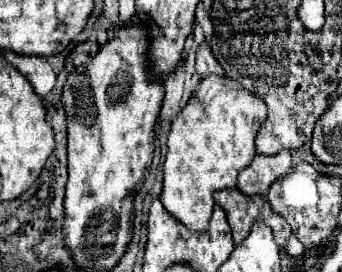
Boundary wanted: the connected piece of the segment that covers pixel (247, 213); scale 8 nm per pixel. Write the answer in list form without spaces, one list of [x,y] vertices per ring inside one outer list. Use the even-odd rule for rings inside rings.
[[[217,190],[215,202],[227,212],[227,222],[233,230],[233,240],[239,244],[251,230],[255,220],[263,220],[275,236],[275,242],[285,248],[287,238],[291,236],[291,226],[287,226],[287,220],[281,214],[275,214],[263,194],[243,196],[241,190]]]

